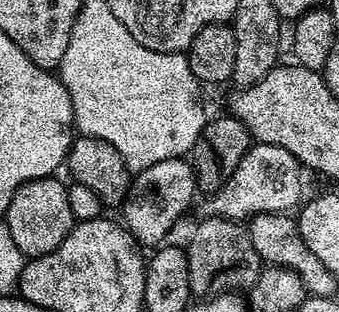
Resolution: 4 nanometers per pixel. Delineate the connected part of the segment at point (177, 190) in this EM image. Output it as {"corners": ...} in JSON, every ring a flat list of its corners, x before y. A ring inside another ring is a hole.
{"corners":[[186,158,157,161,157,165,149,165,149,169,138,172,121,204,122,222,135,242,144,248,162,244,166,240,163,238,174,229,175,222,190,209,195,187,197,191,195,168]]}

